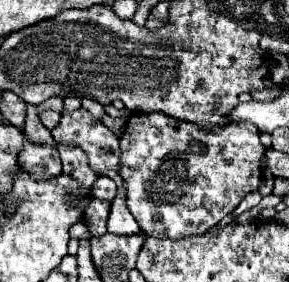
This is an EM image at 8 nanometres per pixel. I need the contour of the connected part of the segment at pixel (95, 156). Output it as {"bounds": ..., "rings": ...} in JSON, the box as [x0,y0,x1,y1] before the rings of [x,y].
{"bounds":[52,108,122,176],"rings":[[[84,108],[62,112],[62,120],[52,130],[52,136],[60,144],[80,146],[88,156],[92,172],[98,176],[106,170],[122,170],[122,150],[118,138],[100,120],[92,118],[92,114]]]}

